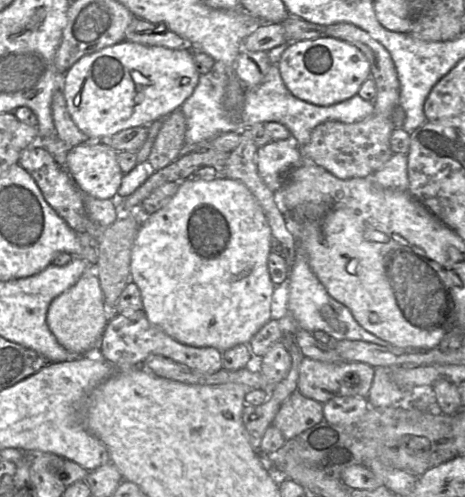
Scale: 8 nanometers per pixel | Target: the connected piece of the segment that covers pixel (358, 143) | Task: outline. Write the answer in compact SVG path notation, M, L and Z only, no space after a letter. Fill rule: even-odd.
M335 23L325 28L326 37L346 41L356 46L367 58L371 76L377 87L374 111L367 118L355 123L327 121L312 132L309 143L301 146L305 160L312 160L340 179L367 177L382 168L393 156L390 137L395 129L392 120L394 109L399 106L400 83L397 70L388 50L366 31L350 23Z

